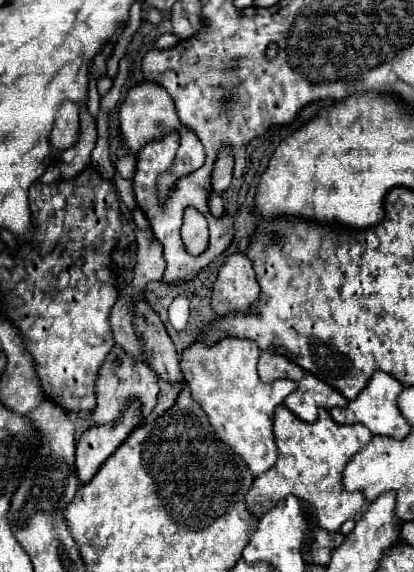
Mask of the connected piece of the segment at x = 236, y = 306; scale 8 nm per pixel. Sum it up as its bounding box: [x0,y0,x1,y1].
[213,254,259,316]

